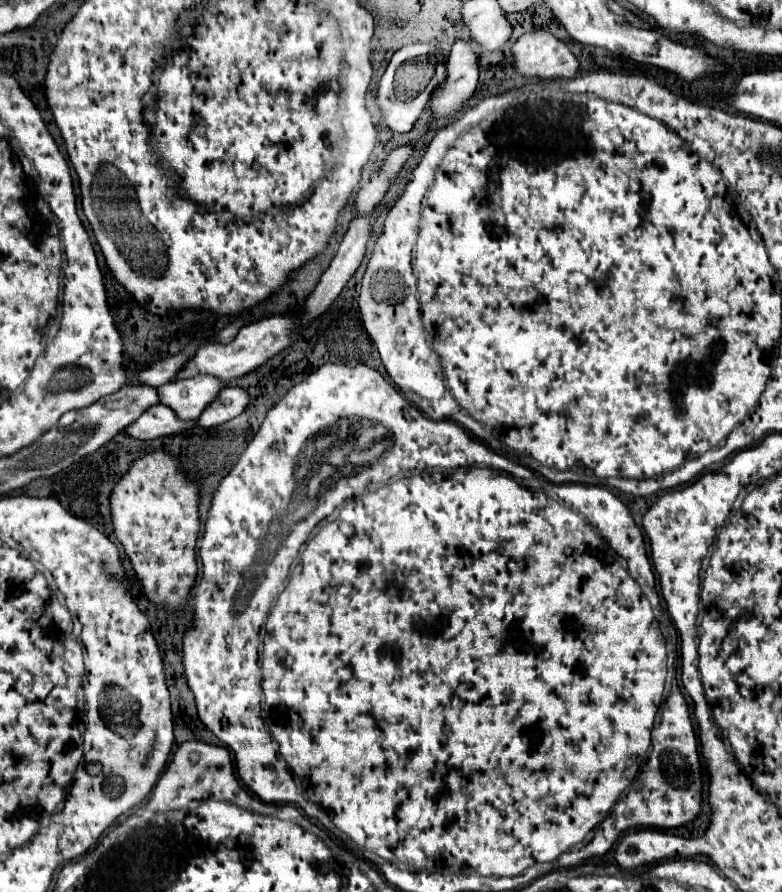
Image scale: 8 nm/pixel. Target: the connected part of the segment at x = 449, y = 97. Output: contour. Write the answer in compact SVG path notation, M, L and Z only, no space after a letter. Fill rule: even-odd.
M461 38L453 44L453 50L447 58L449 76L439 86L431 102L431 110L437 114L437 118L447 118L455 114L477 86L479 56L471 50L473 44L475 42L471 38L469 40Z

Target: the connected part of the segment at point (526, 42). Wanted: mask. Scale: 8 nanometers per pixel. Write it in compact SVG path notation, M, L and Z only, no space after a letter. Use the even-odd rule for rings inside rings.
M549 30L523 34L511 48L515 68L523 76L537 78L575 78L579 60L569 50L569 44L557 40Z

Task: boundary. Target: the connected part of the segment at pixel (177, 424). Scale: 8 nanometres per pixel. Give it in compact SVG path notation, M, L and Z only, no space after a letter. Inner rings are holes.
M157 404L141 414L137 422L133 422L125 432L129 436L135 436L139 440L153 440L159 436L171 436L185 430L191 430L197 424L197 420L179 420L171 408L165 404Z

